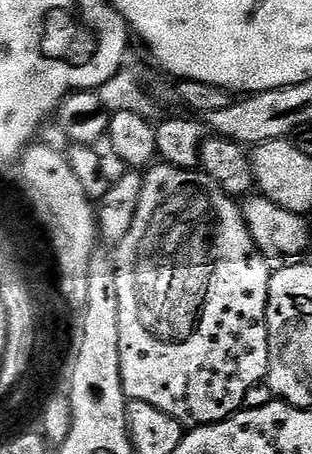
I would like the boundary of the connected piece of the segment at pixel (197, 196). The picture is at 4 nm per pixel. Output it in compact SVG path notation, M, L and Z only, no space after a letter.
M166 162L156 163L144 177L141 206L137 206L133 226L129 226L129 234L125 234L125 238L118 241L116 248L119 249L114 250L113 259L116 268L117 295L120 299L121 386L128 400L149 402L149 406L165 410L169 418L177 418L177 422L181 422L187 430L216 424L235 415L248 403L247 395L258 384L262 385L267 378L269 370L267 303L273 271L272 265L267 265L270 264L268 257L264 256L253 242L247 224L243 221L240 205L228 196L225 190L221 190L219 183L210 174L202 170L174 168Z

